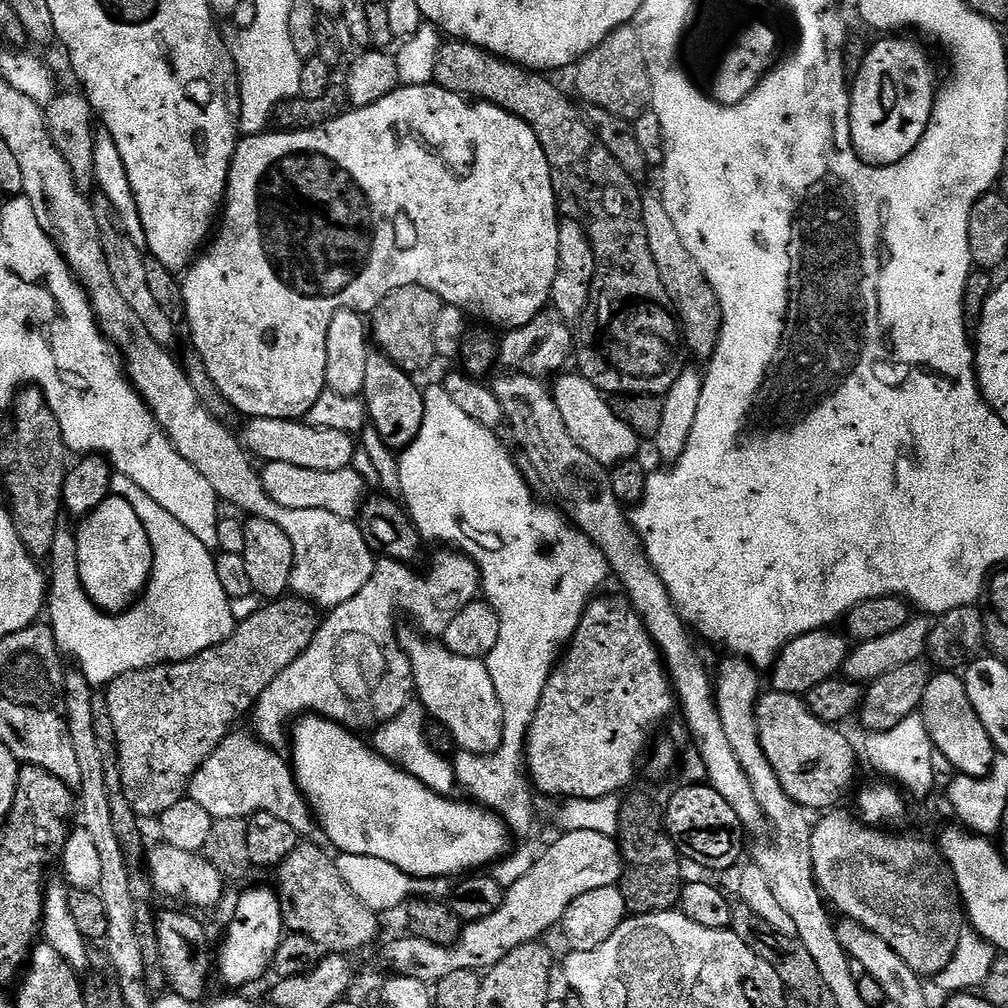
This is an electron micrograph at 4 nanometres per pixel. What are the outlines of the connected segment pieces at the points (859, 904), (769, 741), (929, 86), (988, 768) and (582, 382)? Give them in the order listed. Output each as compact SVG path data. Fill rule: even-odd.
M832 810L821 815L816 828L812 829L812 873L816 875L816 885L820 888L821 896L833 909L836 907L841 912L841 917L858 922L874 934L878 934L878 938L887 942L896 951L898 958L902 958L902 962L906 962L906 966L910 966L910 970L914 970L917 976L935 978L939 972L946 970L950 958L954 958L954 950L958 950L958 938L966 931L966 913L962 907L960 891L956 889L956 880L944 861L944 855L933 841L931 844L924 836L915 836L912 832L882 832L886 830L865 824L853 813L852 817L850 813L840 811Z
M768 690L756 704L758 738L767 762L781 782L782 790L794 802L819 810L832 810L852 788L856 752L835 724L819 720L808 709L807 699Z
M916 40L873 43L857 81L850 86L852 148L862 162L873 164L878 170L902 162L922 142L938 99L938 83L928 52Z
M940 670L929 675L918 715L924 720L924 728L939 759L941 756L950 767L957 768L955 771L959 775L987 776L992 771L998 753L990 734L986 734L986 726L982 726L982 718L978 718L974 706L970 706L963 675L952 670Z
M579 374L564 375L555 377L556 385L551 385L550 391L558 406L558 414L562 414L562 422L573 442L582 446L582 450L586 450L590 458L605 466L615 466L633 459L642 444L641 437L634 430L630 430L630 426L626 426L622 418L614 414L611 403L586 377Z

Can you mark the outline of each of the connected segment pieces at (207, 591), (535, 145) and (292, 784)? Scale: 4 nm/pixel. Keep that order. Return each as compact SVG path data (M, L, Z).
M119 474L113 475L112 495L120 496L126 502L130 502L131 508L134 509L134 514L138 514L138 518L150 538L150 546L152 547L152 578L148 581L148 587L142 593L142 599L135 606L129 608L127 612L121 612L119 614L101 612L99 606L91 602L80 604L80 600L82 601L82 589L76 575L75 567L72 566L68 566L68 568L56 568L53 570L52 576L50 572L50 583L46 588L46 620L54 634L56 644L60 647L60 651L65 657L73 656L76 659L75 667L93 686L99 686L99 684L100 686L106 686L114 678L118 678L122 674L133 672L134 670L153 668L156 664L167 664L173 660L189 660L190 658L194 658L198 654L202 654L202 650L217 648L222 642L226 642L226 638L230 638L230 634L235 630L238 623L232 613L232 601L228 599L226 590L222 590L222 582L218 582L216 556L213 549L202 546L202 542L198 542L198 538L194 538L194 534L190 534L190 530L186 530L186 526L182 526L182 522L178 522L178 518L173 518L167 510L162 510L162 506L158 506L158 502L154 502L154 498L150 498L150 494L146 494L146 490L139 488L135 482L130 482L130 478Z
M435 82L423 84L422 86L398 86L393 92L386 94L386 98L382 98L378 102L374 102L365 108L352 108L351 110L345 111L343 114L335 116L333 120L328 121L323 128L311 128L305 132L268 130L258 136L244 136L237 143L236 153L230 166L226 203L222 209L222 223L219 225L219 228L221 227L220 233L218 233L218 228L218 231L215 233L215 236L217 235L216 241L214 241L214 236L211 243L207 245L206 251L188 269L182 280L186 327L188 326L189 330L192 331L191 347L202 358L202 362L206 366L210 378L214 378L214 386L218 386L220 393L231 402L233 408L236 409L241 417L300 420L311 413L316 401L319 400L320 396L325 395L326 392L326 385L324 383L324 379L326 378L326 334L330 330L330 322L334 318L334 314L342 311L358 312L361 314L371 313L372 309L379 306L390 293L398 291L399 288L417 284L426 290L430 290L434 294L438 294L445 304L455 304L456 307L464 309L465 313L471 315L473 312L474 315L481 316L482 319L489 320L492 324L497 324L500 330L511 330L526 326L526 322L530 322L549 307L552 298L554 278L558 274L558 230L560 229L560 221L561 217L558 215L556 195L554 194L552 175L550 174L550 162L546 162L546 154L542 150L542 142L538 142L534 130L530 130L530 126L526 126L523 118L510 114L506 110L502 110L496 104L485 104L483 102L473 103L471 99L454 94L445 88L439 88Z
M233 730L228 737L202 762L202 766L192 776L188 785L187 795L202 810L212 815L213 820L222 818L238 818L239 820L257 816L260 812L274 814L293 827L294 832L301 838L310 838L317 831L315 816L308 799L300 793L296 785L296 774L287 759L280 757L281 753L275 748L260 741L259 736L251 731L239 732Z

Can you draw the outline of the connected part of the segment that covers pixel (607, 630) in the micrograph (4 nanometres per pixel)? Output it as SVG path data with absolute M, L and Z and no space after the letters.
M608 596L605 600L600 599L593 599L584 609L584 615L580 617L580 623L577 624L576 632L567 645L566 651L559 657L555 669L548 675L546 690L542 694L532 725L528 728L526 772L530 777L531 787L539 795L541 792L544 796L562 796L561 798L571 799L598 799L617 795L620 792L619 788L626 787L635 778L636 763L639 762L640 755L643 754L644 747L648 744L648 735L655 730L656 724L662 723L671 714L672 708L674 712L678 704L672 690L672 681L668 678L668 669L664 666L659 648L656 647L651 634L646 630L644 619L636 613L635 608L627 599L619 600L616 596Z

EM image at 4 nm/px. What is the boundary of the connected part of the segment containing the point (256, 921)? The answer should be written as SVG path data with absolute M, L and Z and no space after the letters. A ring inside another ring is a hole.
M271 887L252 888L249 892L244 892L236 900L236 909L232 912L232 921L228 924L228 933L224 936L224 941L220 944L220 960L218 956L218 968L220 964L220 980L224 984L229 984L229 989L244 990L247 984L252 984L255 980L260 980L264 975L269 975L270 969L275 962L275 955L278 954L280 941L284 939L286 929L282 918L282 906L280 898Z

